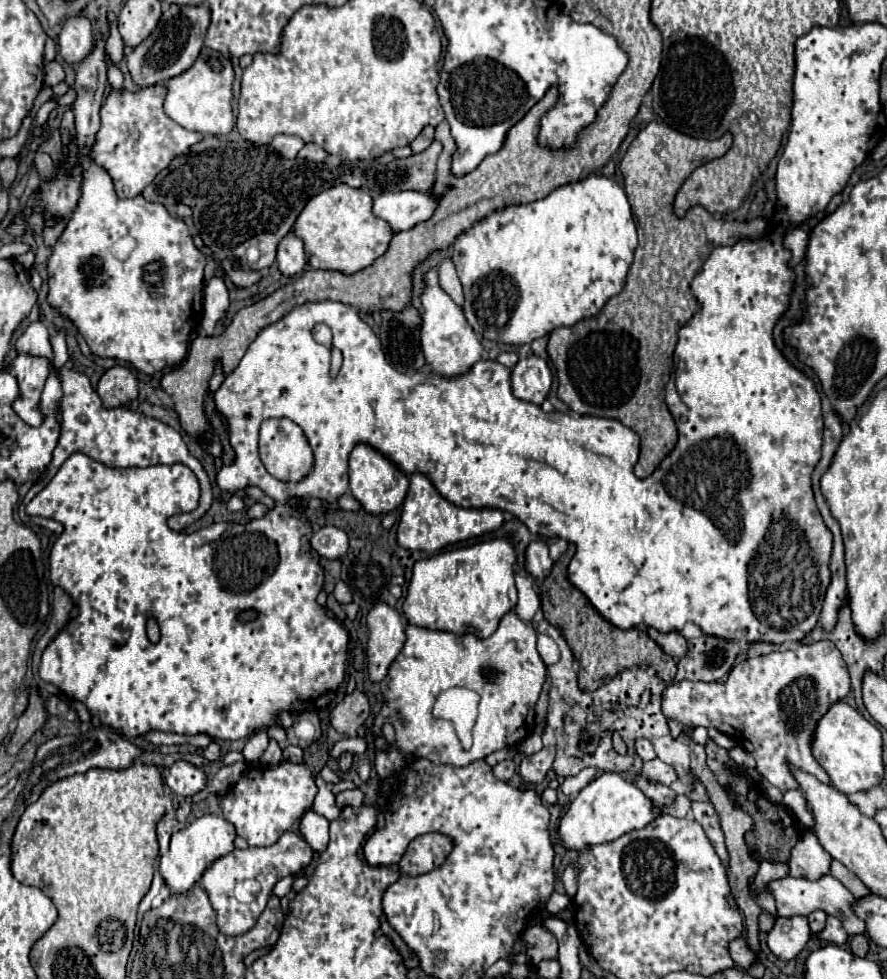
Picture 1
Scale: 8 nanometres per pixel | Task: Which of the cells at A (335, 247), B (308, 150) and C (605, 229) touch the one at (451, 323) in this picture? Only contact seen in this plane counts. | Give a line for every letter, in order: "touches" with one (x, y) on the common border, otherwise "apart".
A: apart
B: apart
C: touches (470, 325)

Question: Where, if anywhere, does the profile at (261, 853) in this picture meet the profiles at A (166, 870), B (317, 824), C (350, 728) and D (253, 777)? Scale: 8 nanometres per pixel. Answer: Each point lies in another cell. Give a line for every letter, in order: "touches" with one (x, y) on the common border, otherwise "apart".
A: touches (214, 862)
B: touches (308, 843)
C: apart
D: touches (271, 844)

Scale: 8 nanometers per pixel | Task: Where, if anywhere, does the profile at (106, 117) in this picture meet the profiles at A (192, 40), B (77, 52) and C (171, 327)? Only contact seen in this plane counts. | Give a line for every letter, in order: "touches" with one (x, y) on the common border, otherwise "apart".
A: touches (152, 84)
B: apart
C: touches (102, 166)

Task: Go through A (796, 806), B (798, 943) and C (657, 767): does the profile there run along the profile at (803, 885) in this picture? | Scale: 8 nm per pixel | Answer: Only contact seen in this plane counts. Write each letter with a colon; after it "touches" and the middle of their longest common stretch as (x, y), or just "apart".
A: apart
B: touches (792, 915)
C: apart

